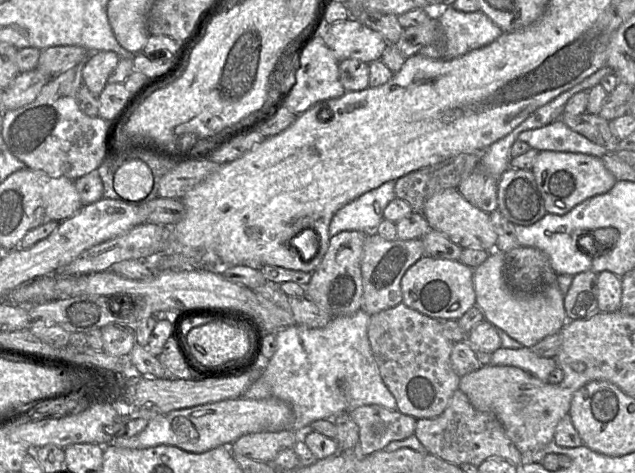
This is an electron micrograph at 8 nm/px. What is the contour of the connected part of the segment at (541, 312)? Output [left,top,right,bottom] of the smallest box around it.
[473,250,568,348]

